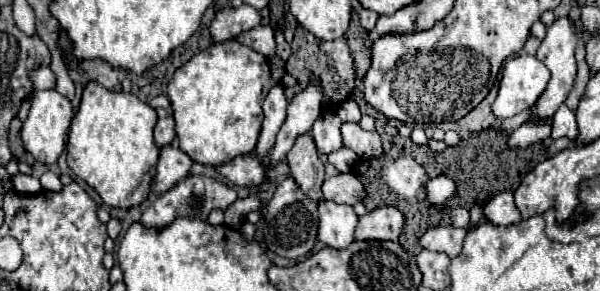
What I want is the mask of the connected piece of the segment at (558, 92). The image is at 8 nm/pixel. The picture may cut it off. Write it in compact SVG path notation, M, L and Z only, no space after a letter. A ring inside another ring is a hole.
M562 16L558 18L552 26L548 26L546 30L546 38L542 40L536 58L546 62L548 70L552 72L552 78L544 90L544 94L538 98L536 106L534 106L534 114L532 118L548 118L554 116L554 112L558 110L558 106L566 100L566 96L570 94L572 86L574 86L574 78L576 78L576 44L578 40L584 36L584 26L582 20L572 20L570 16Z

